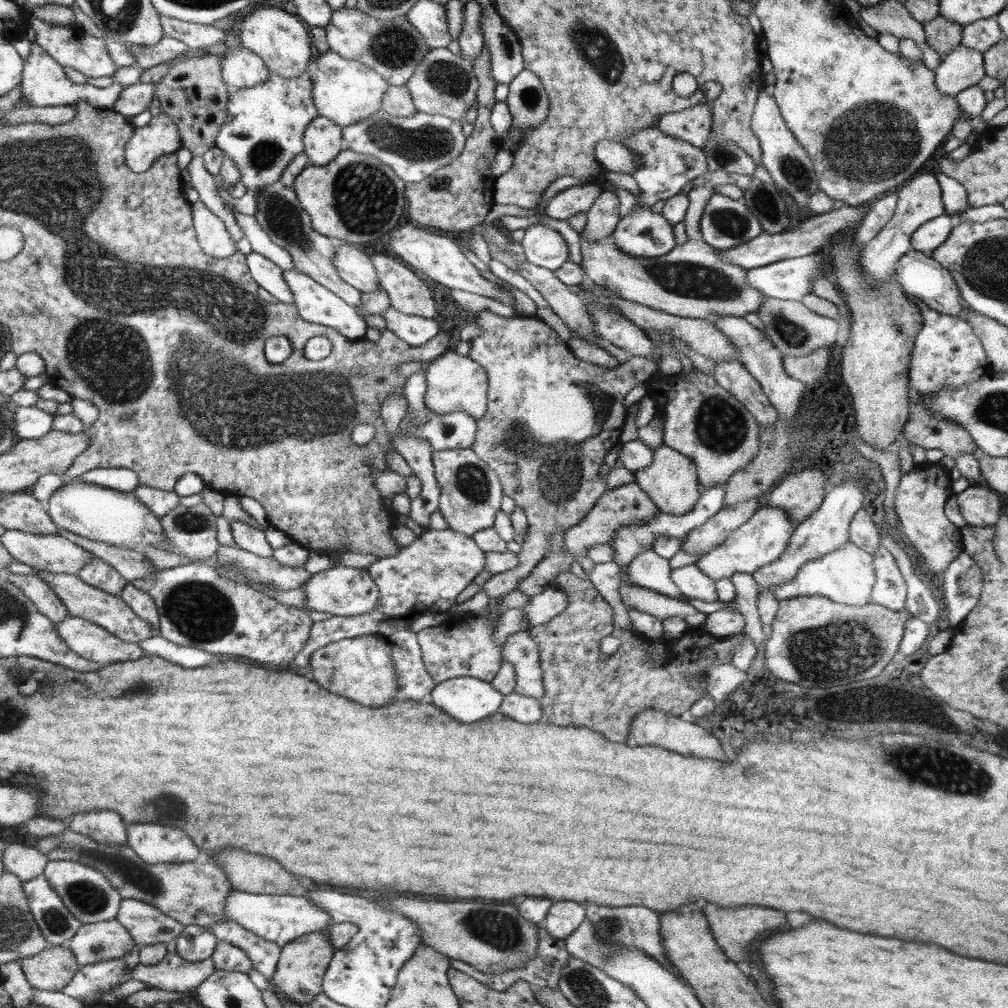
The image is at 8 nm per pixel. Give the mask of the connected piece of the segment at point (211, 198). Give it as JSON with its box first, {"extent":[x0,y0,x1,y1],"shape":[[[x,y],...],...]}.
{"extent":[185,155,245,243],"shape":[[[193,155],[185,169],[190,175],[189,185],[198,191],[199,199],[204,202],[206,208],[224,221],[232,240],[237,243],[245,234],[238,226],[234,213],[226,209],[224,206],[226,202],[218,195],[216,176],[204,167],[203,158],[196,155]]]}

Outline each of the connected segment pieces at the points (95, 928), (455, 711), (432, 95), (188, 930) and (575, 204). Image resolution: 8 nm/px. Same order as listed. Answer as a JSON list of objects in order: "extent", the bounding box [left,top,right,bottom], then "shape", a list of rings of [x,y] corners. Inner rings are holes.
[{"extent":[66,919,132,968],"shape":[[[112,919],[83,924],[66,946],[82,968],[103,960],[124,958],[132,949],[132,940],[127,930]]]},{"extent":[431,676,504,724],"shape":[[[457,676],[436,684],[431,695],[433,705],[464,724],[498,712],[504,698],[491,683],[471,676]]]},{"extent":[405,47,479,123],"shape":[[[446,47],[431,49],[405,85],[418,112],[440,114],[463,123],[466,112],[477,106],[479,82],[473,74],[470,60],[453,54]]]},{"extent":[175,925,219,962],"shape":[[[185,925],[175,942],[175,952],[188,962],[198,962],[211,956],[219,940],[210,929],[198,925]]]},{"extent":[546,181,602,221],"shape":[[[597,181],[566,188],[548,201],[546,216],[567,221],[579,212],[587,213],[602,191],[600,182]]]}]

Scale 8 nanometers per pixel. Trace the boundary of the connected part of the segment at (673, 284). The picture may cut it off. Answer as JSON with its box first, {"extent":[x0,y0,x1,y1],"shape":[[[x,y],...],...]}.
{"extent":[580,186,766,320],"shape":[[[696,186],[687,194],[689,207],[685,214],[687,240],[669,253],[656,258],[636,258],[622,252],[609,234],[602,240],[587,240],[580,234],[582,263],[586,279],[608,288],[624,300],[682,318],[712,320],[714,316],[742,316],[759,311],[766,297],[748,281],[746,269],[723,261],[719,252],[704,242],[700,219],[713,193],[712,186]]]}

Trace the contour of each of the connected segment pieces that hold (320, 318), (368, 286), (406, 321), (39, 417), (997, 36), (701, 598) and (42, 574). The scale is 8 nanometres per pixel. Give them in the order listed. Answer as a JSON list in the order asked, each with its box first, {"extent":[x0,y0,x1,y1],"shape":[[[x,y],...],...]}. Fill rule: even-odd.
[{"extent":[283,269,368,339],"shape":[[[296,269],[285,270],[283,272],[284,280],[293,294],[294,304],[296,305],[298,314],[308,323],[320,324],[335,329],[340,335],[350,339],[362,339],[367,332],[368,324],[359,315],[359,311],[355,306],[344,302],[336,293],[328,290],[325,286],[318,284],[312,277],[307,274],[298,272]]]},{"extent":[333,241,379,292],"shape":[[[337,241],[333,258],[340,278],[360,292],[374,292],[379,285],[378,275],[370,257],[356,245]]]},{"extent":[382,306,440,347],"shape":[[[389,306],[382,314],[391,332],[409,346],[420,347],[440,333],[440,324],[431,318],[408,315]]]},{"extent":[13,406,53,439],"shape":[[[16,406],[13,412],[18,439],[39,439],[46,436],[53,428],[53,416],[39,408]]]},{"extent":[961,17,1006,53],"shape":[[[990,17],[964,24],[961,44],[972,50],[984,53],[997,42],[1005,39],[1006,37],[1000,30],[997,20],[994,17]]]},{"extent":[671,563,718,602],"shape":[[[694,563],[671,570],[671,579],[686,597],[698,602],[718,601],[715,581],[706,576]]]},{"extent":[8,560,158,643],"shape":[[[13,560],[9,564],[8,570],[19,575],[38,575],[42,580],[48,583],[48,586],[52,588],[58,595],[58,598],[62,600],[70,616],[77,616],[78,618],[89,620],[122,640],[138,643],[158,634],[158,632],[153,629],[153,626],[148,624],[143,618],[140,618],[140,616],[124,603],[124,600],[119,598],[119,595],[113,595],[112,593],[107,593],[99,588],[93,587],[91,584],[86,584],[83,580],[80,580],[79,575],[52,574],[44,570],[36,570],[33,566],[22,564],[17,560]]]}]

